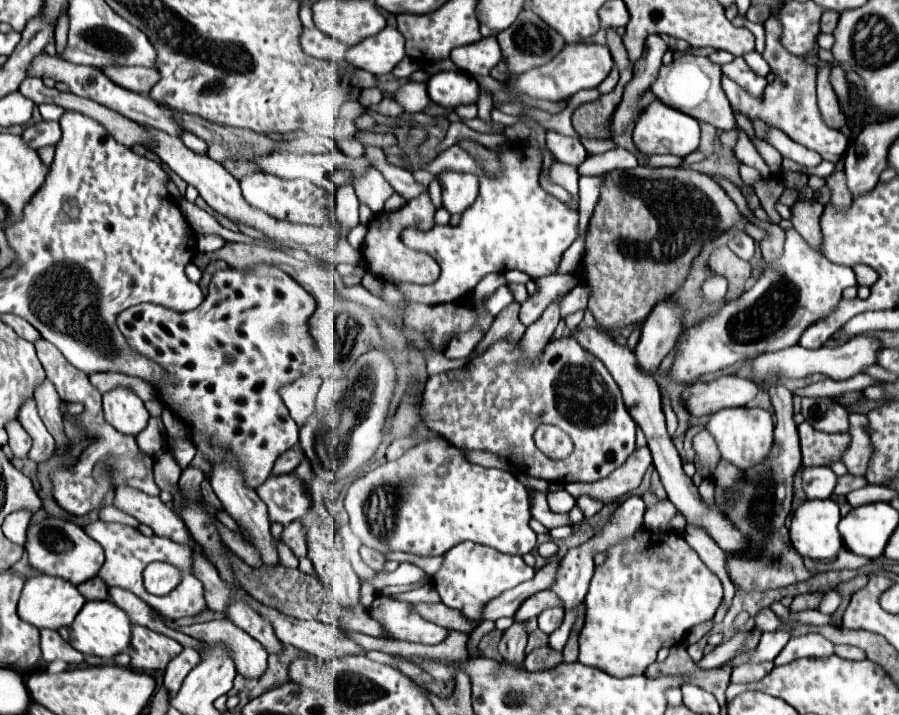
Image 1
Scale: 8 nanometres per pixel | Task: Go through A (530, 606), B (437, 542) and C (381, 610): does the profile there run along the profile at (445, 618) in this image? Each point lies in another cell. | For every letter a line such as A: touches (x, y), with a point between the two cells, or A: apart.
A: apart
B: apart
C: touches (425, 618)

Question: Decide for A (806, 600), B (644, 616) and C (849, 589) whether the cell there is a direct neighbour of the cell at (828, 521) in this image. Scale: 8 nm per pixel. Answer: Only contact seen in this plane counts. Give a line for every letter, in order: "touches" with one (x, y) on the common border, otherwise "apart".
A: apart
B: apart
C: apart

